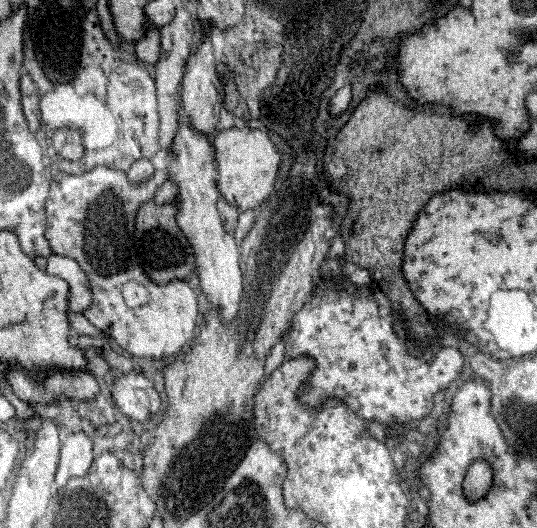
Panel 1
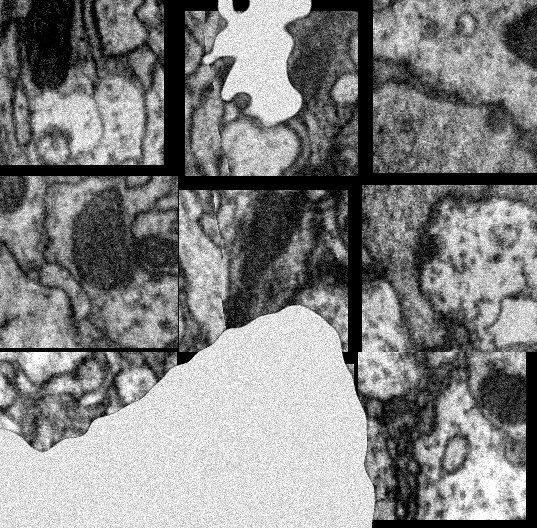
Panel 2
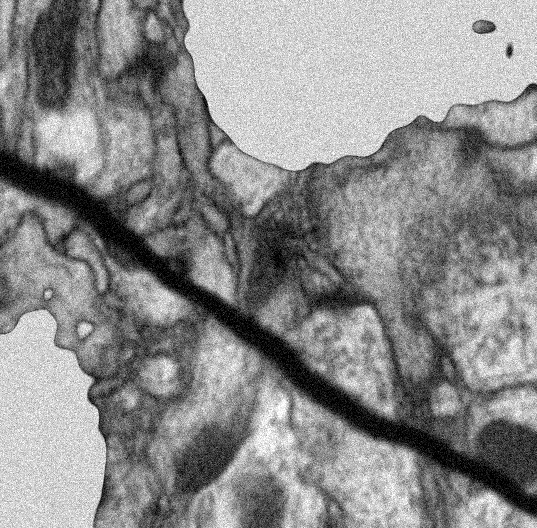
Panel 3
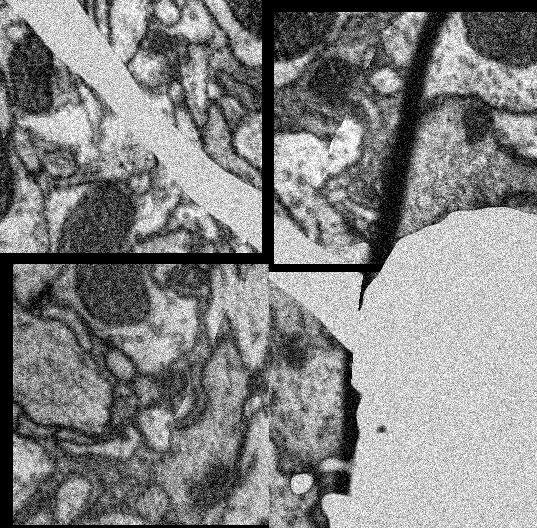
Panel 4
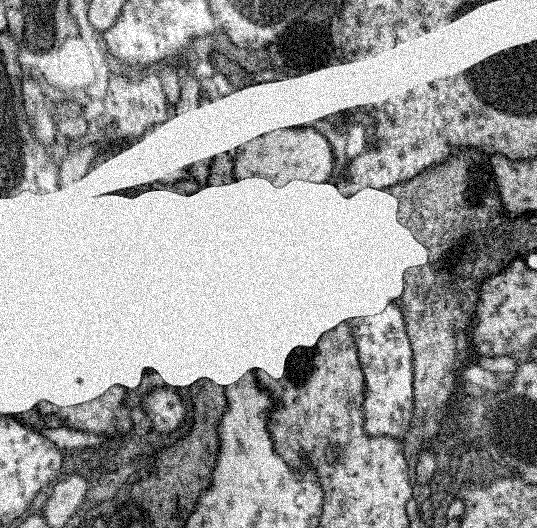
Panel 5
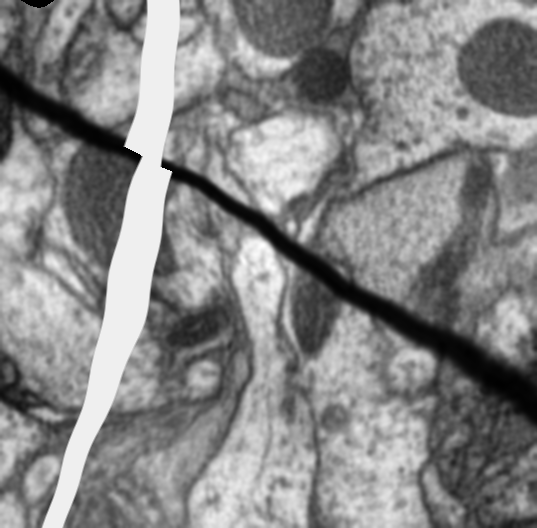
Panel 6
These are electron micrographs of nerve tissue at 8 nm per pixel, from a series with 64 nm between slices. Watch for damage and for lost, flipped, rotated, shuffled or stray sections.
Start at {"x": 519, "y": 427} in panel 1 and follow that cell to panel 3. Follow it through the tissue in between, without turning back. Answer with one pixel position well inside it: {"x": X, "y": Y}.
{"x": 514, "y": 438}

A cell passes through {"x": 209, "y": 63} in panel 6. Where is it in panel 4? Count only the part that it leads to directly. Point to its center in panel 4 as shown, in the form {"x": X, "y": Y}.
{"x": 158, "y": 55}

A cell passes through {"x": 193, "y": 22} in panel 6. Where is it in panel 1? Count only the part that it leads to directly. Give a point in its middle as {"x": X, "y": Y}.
{"x": 160, "y": 12}

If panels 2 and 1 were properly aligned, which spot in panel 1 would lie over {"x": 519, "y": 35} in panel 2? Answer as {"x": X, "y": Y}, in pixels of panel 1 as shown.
{"x": 496, "y": 43}

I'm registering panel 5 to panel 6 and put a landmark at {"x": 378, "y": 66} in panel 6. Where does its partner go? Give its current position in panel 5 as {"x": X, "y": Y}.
{"x": 362, "y": 35}

